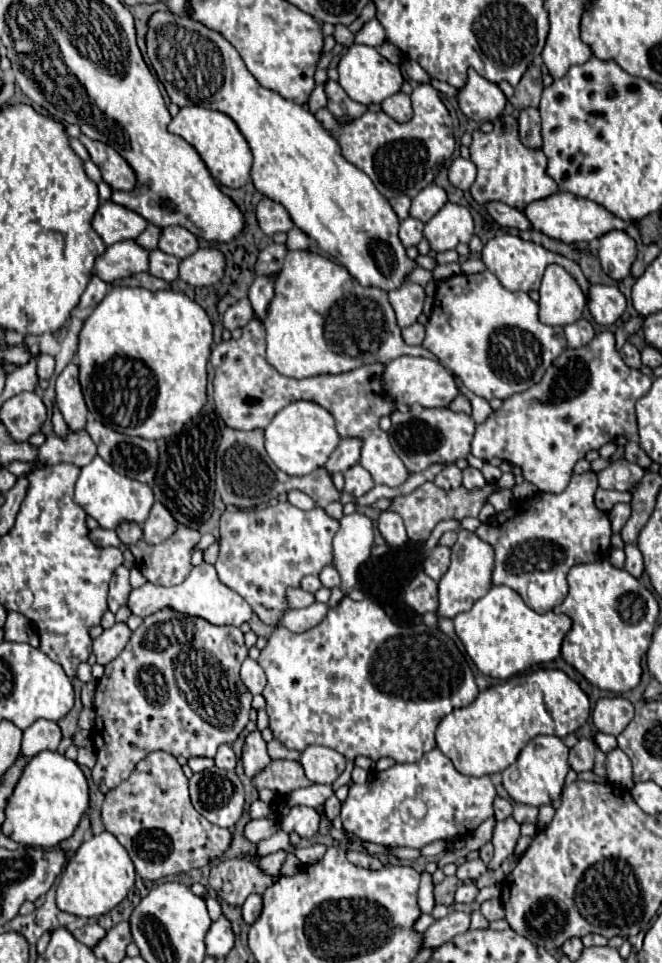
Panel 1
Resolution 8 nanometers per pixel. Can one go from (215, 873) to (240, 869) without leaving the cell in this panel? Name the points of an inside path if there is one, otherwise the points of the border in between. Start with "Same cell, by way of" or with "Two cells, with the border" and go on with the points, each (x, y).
Same cell, by way of (228, 863)

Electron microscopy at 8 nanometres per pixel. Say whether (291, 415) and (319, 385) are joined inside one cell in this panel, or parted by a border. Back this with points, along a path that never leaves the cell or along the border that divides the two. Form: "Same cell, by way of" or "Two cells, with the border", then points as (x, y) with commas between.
Two cells, with the border (264, 431), (266, 426), (270, 424), (274, 416), (282, 408), (300, 400), (315, 402), (322, 406), (323, 409), (328, 410), (333, 416), (335, 427)

